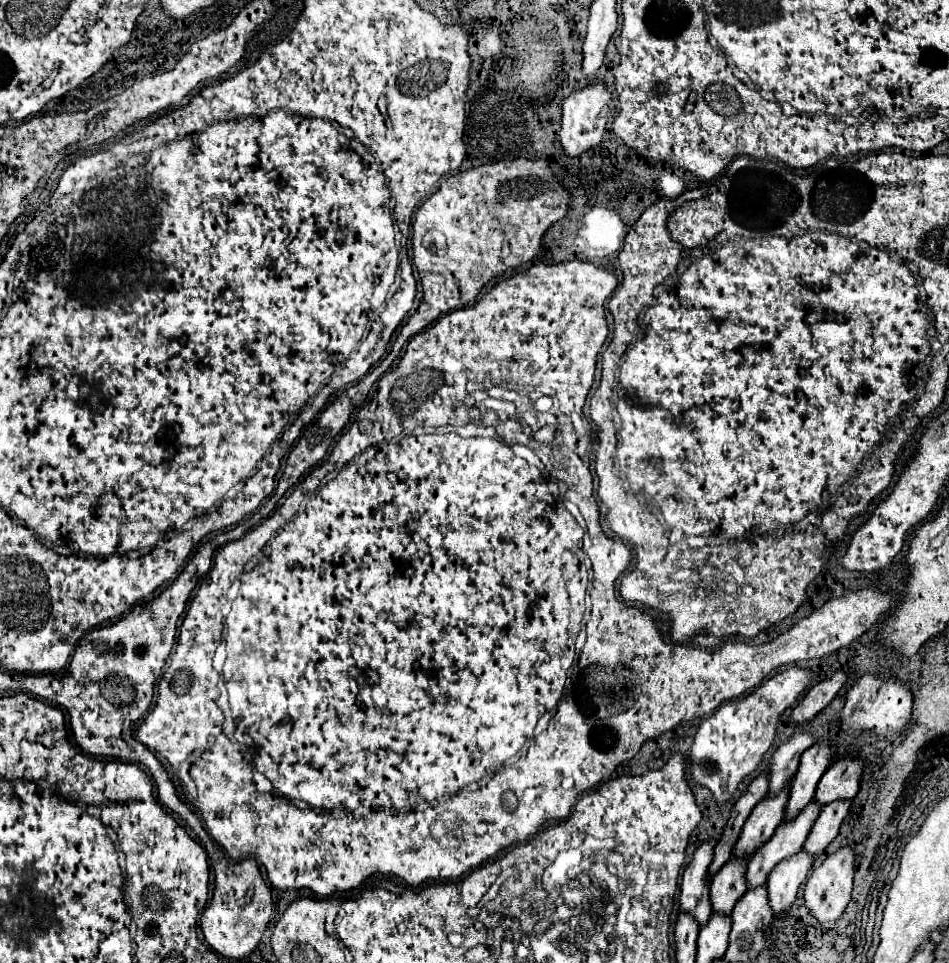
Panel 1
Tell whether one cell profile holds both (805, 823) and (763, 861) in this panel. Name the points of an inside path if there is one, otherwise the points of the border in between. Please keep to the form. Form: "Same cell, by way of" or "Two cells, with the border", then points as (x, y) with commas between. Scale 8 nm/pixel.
Same cell, by way of (786, 846)

